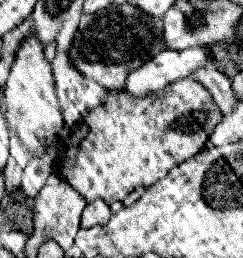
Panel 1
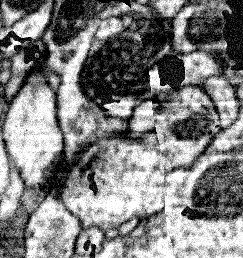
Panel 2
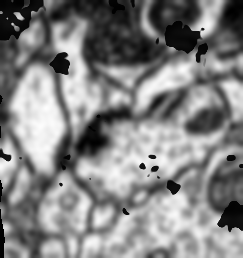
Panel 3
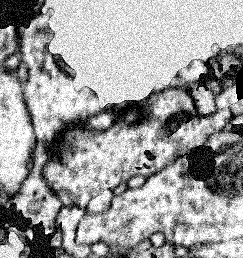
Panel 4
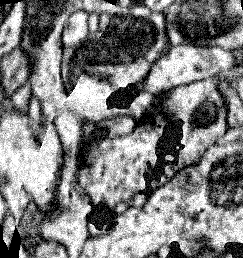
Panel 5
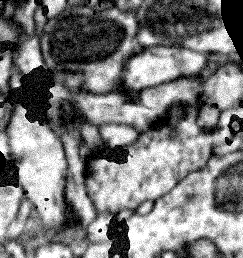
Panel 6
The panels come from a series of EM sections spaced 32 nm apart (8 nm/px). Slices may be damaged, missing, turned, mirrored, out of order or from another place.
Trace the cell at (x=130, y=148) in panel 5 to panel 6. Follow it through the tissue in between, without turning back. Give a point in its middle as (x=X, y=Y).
(x=119, y=178)

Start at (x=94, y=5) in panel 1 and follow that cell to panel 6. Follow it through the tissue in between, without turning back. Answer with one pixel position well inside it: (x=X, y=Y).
(x=55, y=0)

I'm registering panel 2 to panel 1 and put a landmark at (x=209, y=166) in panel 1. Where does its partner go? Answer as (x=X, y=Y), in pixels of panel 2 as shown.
(x=203, y=172)

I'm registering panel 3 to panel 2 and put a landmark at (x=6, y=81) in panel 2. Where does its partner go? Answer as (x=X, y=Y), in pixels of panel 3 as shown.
(x=6, y=62)

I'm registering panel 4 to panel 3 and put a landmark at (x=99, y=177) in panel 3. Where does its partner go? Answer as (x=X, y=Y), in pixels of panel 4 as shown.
(x=65, y=182)

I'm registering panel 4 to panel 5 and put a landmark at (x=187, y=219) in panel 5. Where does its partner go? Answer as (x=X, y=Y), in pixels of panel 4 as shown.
(x=185, y=205)

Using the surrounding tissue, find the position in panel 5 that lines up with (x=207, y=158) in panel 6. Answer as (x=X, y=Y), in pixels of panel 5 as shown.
(x=204, y=151)

